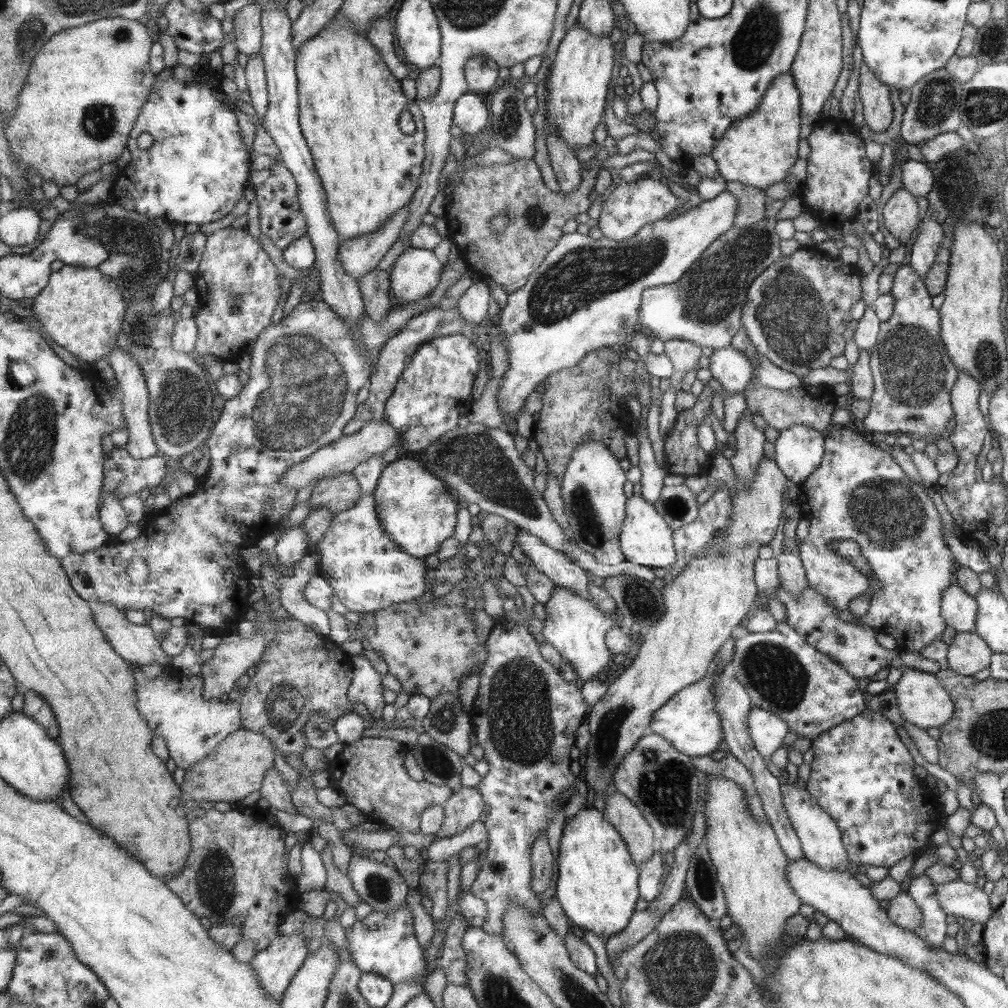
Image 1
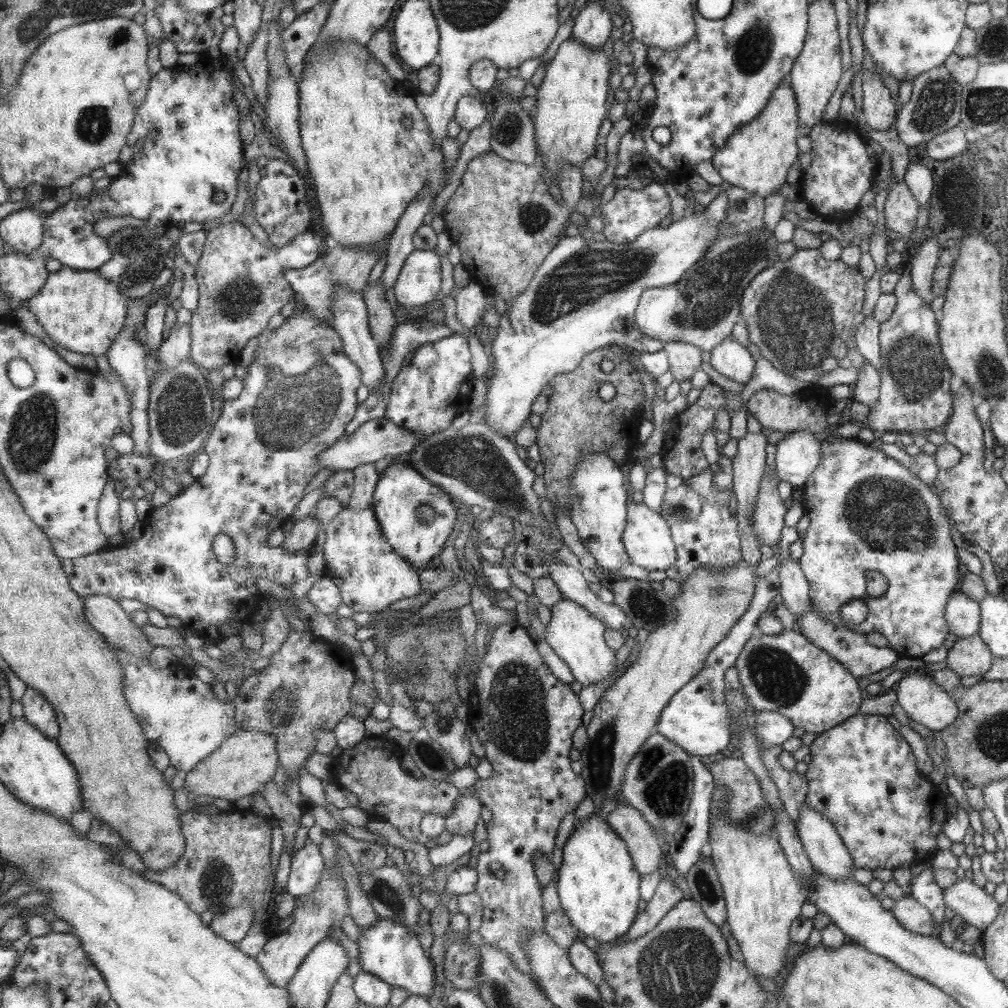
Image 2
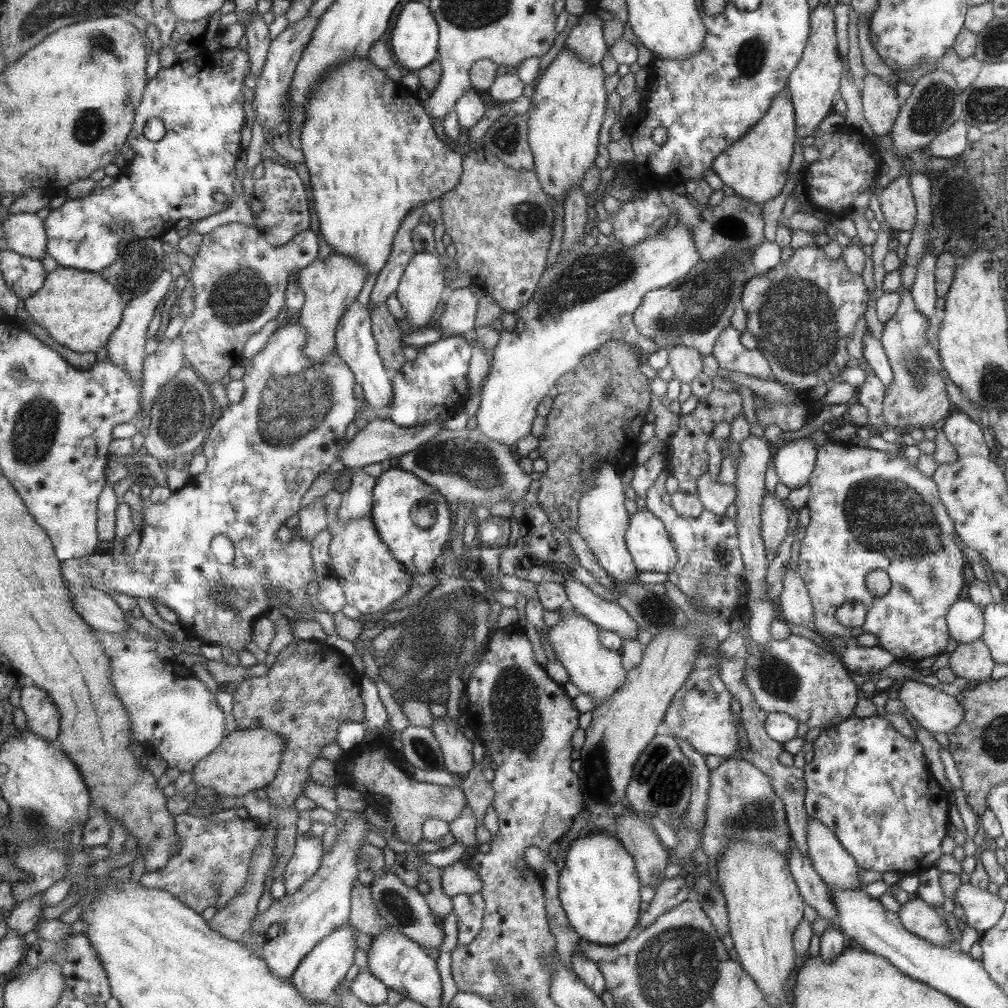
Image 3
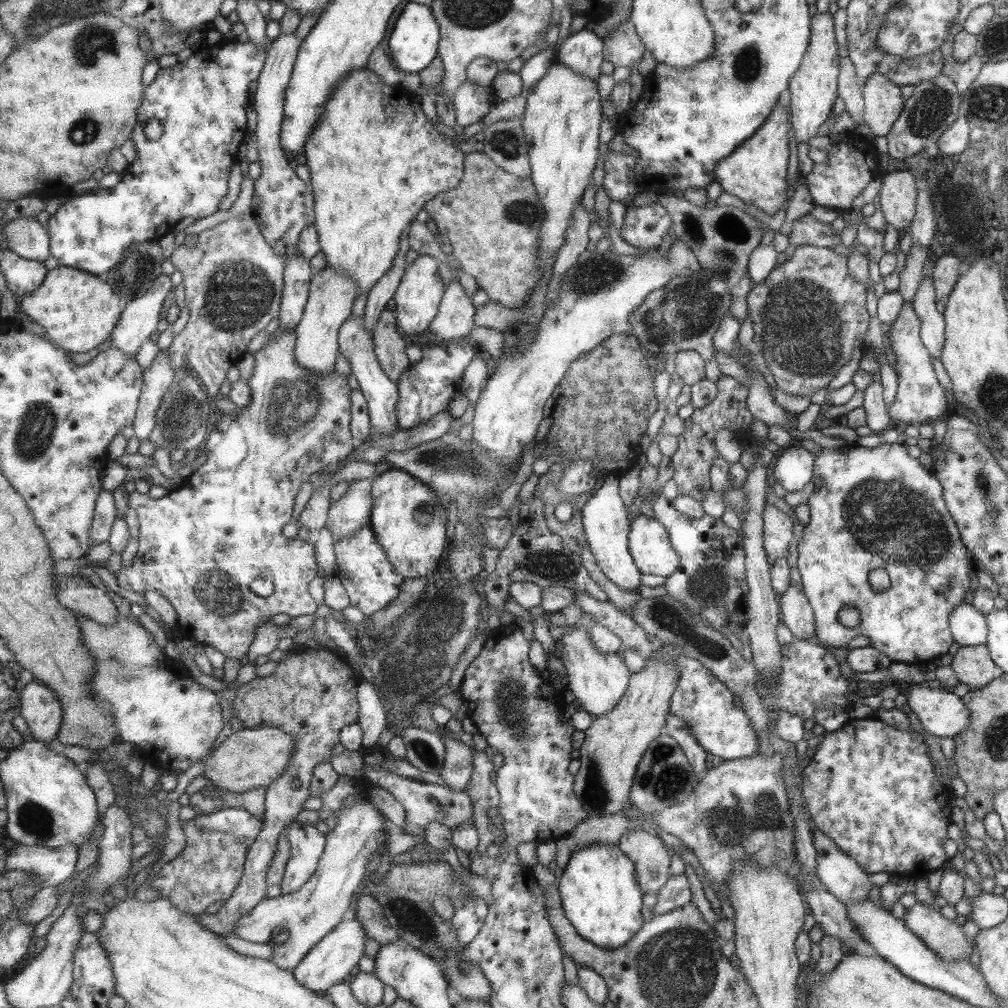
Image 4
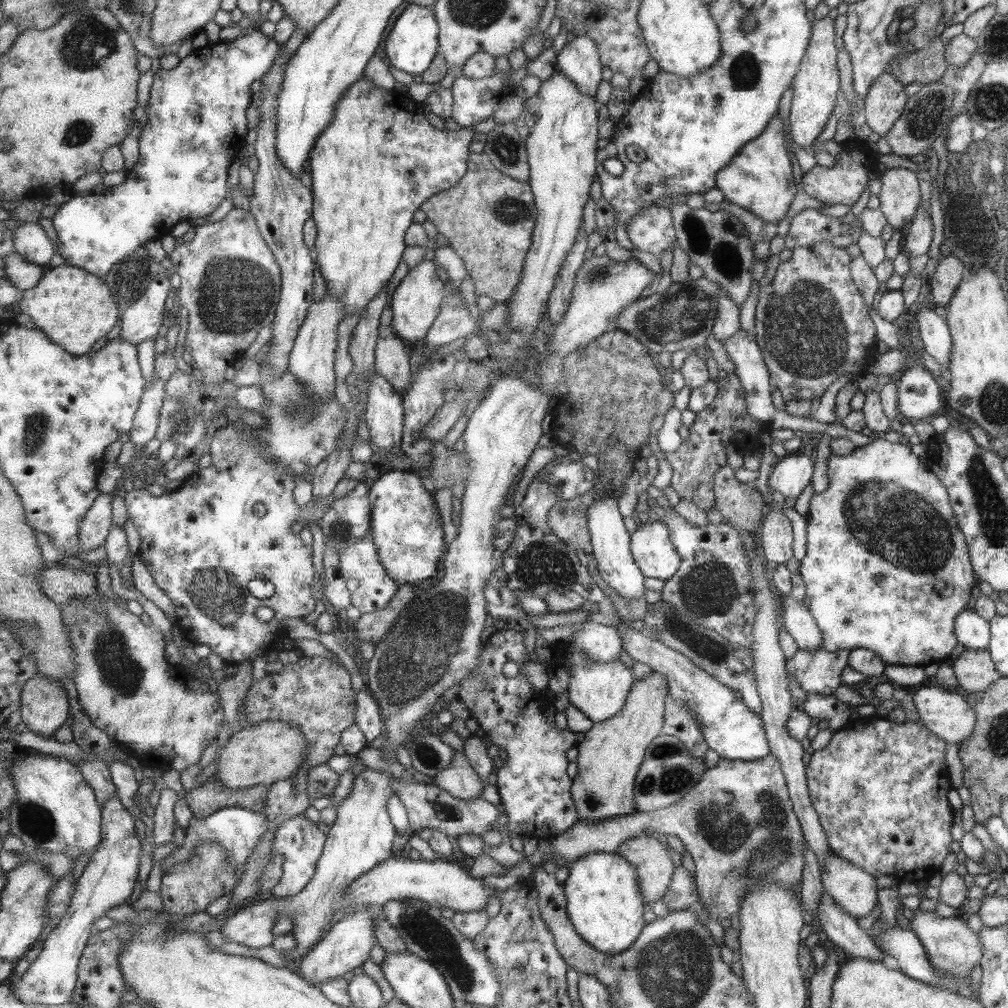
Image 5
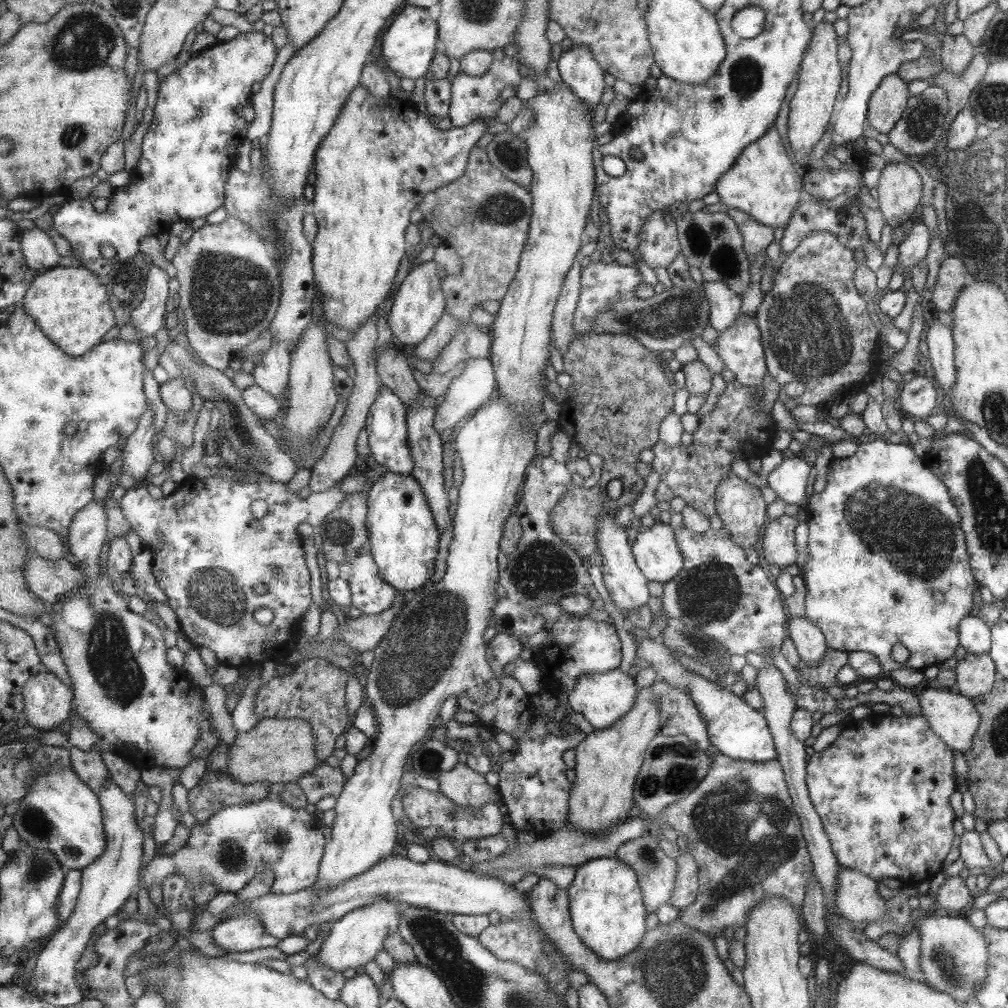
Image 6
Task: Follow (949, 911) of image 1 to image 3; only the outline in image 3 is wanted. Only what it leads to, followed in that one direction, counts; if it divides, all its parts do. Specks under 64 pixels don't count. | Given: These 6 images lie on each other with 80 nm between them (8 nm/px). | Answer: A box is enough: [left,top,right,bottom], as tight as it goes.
[952,884,1004,934]

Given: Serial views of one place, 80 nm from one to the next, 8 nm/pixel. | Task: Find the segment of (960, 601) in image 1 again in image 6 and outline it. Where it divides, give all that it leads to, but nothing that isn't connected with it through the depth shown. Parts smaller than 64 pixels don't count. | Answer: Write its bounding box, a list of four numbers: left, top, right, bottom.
[957,616,990,654]

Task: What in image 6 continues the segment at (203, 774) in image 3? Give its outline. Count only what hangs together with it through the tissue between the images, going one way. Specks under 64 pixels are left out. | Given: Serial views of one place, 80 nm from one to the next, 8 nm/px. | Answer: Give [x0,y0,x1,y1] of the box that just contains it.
[228,718,321,784]

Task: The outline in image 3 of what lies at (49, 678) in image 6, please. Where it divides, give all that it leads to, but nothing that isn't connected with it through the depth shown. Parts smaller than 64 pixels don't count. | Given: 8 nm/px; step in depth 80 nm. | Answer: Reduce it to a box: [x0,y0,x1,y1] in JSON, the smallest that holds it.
[21,684,62,743]

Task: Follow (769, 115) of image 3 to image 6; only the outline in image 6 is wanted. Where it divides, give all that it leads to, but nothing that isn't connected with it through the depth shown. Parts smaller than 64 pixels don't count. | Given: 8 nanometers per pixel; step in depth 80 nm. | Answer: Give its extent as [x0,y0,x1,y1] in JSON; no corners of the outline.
[714,125,801,229]

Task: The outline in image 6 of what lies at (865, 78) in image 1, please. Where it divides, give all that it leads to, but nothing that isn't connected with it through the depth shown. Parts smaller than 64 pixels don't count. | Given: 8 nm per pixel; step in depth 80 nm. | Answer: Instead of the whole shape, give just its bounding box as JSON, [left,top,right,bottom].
[867,73,907,134]

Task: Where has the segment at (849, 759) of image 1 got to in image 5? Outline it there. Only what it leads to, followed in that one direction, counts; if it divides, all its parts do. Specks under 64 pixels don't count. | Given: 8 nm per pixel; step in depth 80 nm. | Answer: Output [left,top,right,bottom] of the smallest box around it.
[805,717,953,884]

